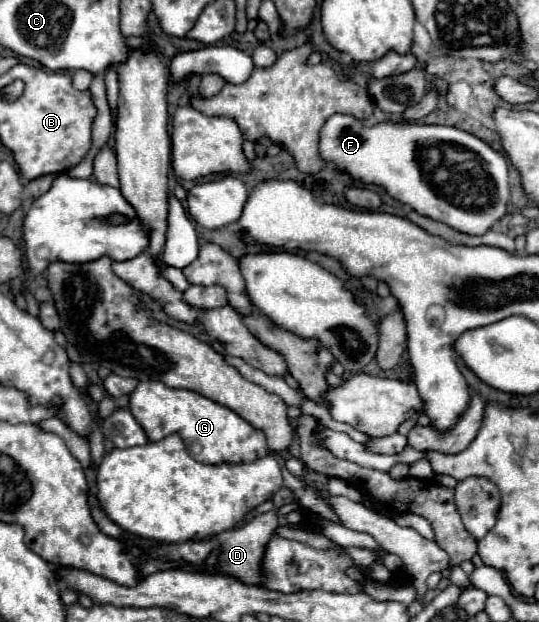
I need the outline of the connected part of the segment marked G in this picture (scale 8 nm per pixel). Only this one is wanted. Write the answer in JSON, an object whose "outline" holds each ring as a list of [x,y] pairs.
{"outline":[[[157,380],[139,382],[137,388],[129,394],[129,410],[133,418],[143,426],[151,442],[159,442],[171,434],[179,434],[189,454],[203,464],[253,462],[269,454],[267,440],[261,430],[253,428],[233,410],[191,390],[167,388],[163,382]]]}

